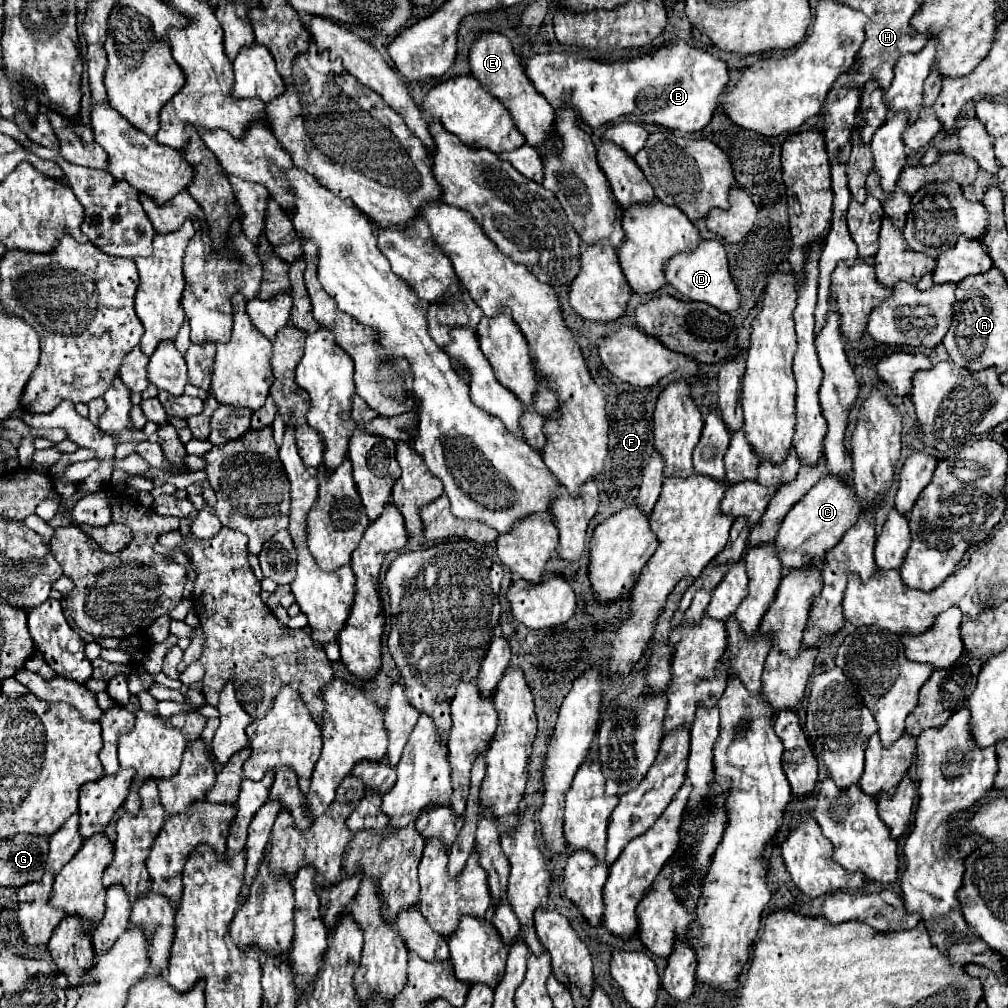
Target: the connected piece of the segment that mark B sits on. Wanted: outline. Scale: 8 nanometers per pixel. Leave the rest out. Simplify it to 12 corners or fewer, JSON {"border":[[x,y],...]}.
{"border":[[686,42],[614,64],[538,54],[526,76],[590,128],[686,134],[730,80]]}

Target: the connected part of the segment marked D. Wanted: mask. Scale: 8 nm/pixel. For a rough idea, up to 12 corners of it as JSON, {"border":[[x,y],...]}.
{"border":[[702,240],[676,254],[666,280],[692,302],[740,306],[726,250]]}

